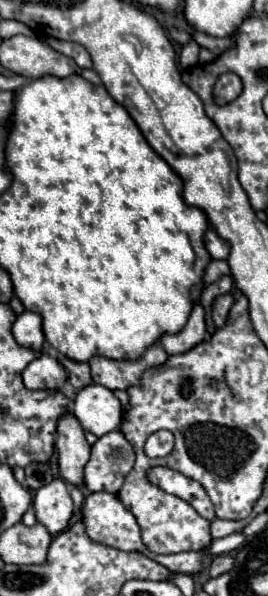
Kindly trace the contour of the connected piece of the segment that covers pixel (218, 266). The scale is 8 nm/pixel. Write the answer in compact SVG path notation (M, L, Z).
M210 261L210 265L206 267L206 273L202 277L202 285L208 287L214 281L218 281L222 275L230 275L230 267L226 261Z

